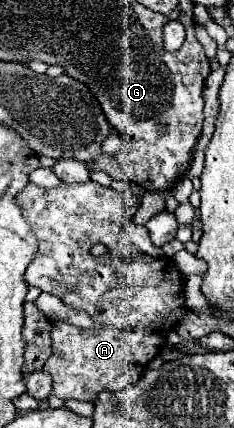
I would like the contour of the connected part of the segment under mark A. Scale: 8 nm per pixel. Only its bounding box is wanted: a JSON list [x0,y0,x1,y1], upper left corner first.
[16,180,190,402]

